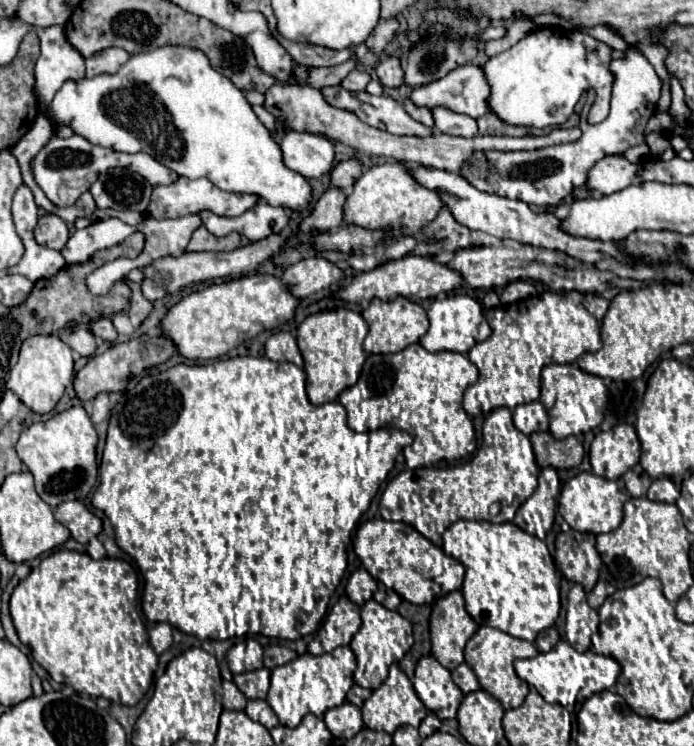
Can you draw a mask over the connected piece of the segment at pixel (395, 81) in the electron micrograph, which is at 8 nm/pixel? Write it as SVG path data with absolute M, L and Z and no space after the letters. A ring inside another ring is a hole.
M388 56L386 60L382 60L382 62L376 66L376 74L378 74L382 86L388 86L388 88L402 86L404 72L402 72L402 68L400 68L400 60L394 58L394 56Z

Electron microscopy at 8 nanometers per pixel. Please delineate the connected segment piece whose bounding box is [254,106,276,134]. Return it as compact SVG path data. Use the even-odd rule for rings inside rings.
M254 106L254 114L260 118L260 122L262 122L270 132L276 134L276 120L274 120L272 114L268 114L262 106Z

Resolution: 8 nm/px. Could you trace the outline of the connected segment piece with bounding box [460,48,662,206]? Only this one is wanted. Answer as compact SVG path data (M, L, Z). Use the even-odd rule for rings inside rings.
M626 50L626 58L612 60L610 70L616 76L612 88L612 108L604 122L590 124L587 120L589 110L594 102L595 93L591 89L587 92L586 103L580 113L580 128L582 138L572 144L548 146L542 150L532 152L490 152L492 172L486 176L472 166L466 166L460 174L478 190L498 194L510 200L522 200L534 206L554 206L572 194L574 188L582 186L588 180L590 168L602 156L622 156L628 148L638 146L646 140L646 122L656 112L656 104L660 98L662 82L654 72L652 64L636 50Z

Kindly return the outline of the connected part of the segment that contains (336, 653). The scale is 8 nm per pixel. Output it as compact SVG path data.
M350 646L338 647L322 656L312 656L306 652L296 660L284 666L276 666L276 670L272 670L270 690L266 700L274 708L282 726L296 728L302 722L304 714L310 712L322 718L326 710L346 702L346 692L354 684L353 673L356 667L356 658Z

